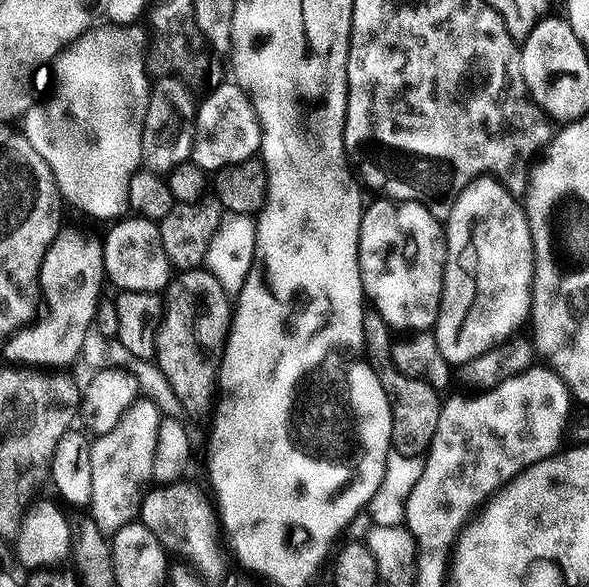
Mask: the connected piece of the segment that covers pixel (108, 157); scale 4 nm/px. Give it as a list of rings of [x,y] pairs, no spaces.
[[[97,27],[86,33],[78,41],[74,41],[59,57],[52,66],[53,73],[57,76],[57,90],[53,93],[53,98],[46,105],[41,105],[38,109],[30,108],[23,117],[23,132],[25,138],[35,147],[35,151],[47,163],[47,167],[53,173],[53,184],[56,192],[65,196],[65,201],[69,205],[74,205],[81,213],[86,213],[89,217],[98,217],[104,223],[112,222],[120,218],[126,212],[128,206],[128,183],[134,172],[142,168],[143,162],[141,152],[143,151],[143,123],[147,115],[149,106],[149,90],[151,81],[141,81],[129,73],[129,51],[131,51],[131,35],[121,27]]]

